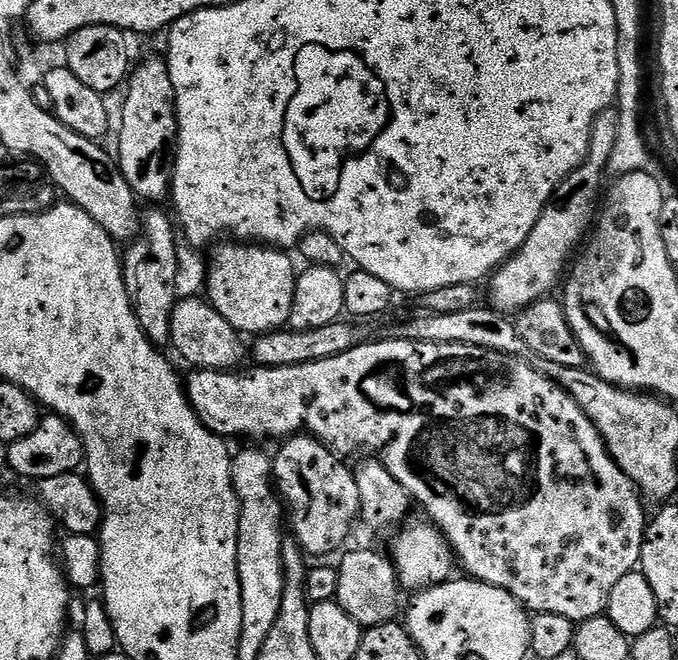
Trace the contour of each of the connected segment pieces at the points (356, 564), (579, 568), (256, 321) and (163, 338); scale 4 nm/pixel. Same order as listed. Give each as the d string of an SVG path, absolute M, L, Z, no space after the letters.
M356 548L353 552L345 551L339 557L340 564L336 568L338 574L338 590L336 604L360 624L361 629L373 628L379 624L391 624L401 615L400 595L402 589L396 574L396 565L387 555L375 552L372 548Z
M389 338L389 340L380 340L377 344L368 344L362 342L357 348L351 348L346 354L338 354L334 358L326 358L318 362L306 362L291 368L290 366L278 366L277 368L265 368L263 366L253 367L252 376L245 370L229 370L227 372L219 372L218 370L210 370L202 368L199 370L189 371L189 376L186 376L186 391L188 401L192 403L192 409L198 414L198 418L206 425L214 434L225 438L233 438L232 436L249 436L252 440L276 440L275 442L283 442L289 436L299 436L307 434L315 436L326 447L332 449L333 452L341 457L348 458L351 452L360 452L363 448L369 448L369 453L378 454L378 458L386 466L386 470L390 470L390 474L394 474L394 478L408 491L409 496L417 505L421 504L424 507L423 515L427 517L431 523L439 528L441 534L446 537L448 544L453 550L453 553L458 561L461 569L465 568L467 575L473 580L481 580L490 586L498 586L502 590L506 590L516 600L519 600L525 608L533 613L549 612L550 614L562 614L562 618L579 622L581 620L589 620L595 616L603 616L608 611L608 599L610 598L610 590L614 590L616 585L622 578L626 578L626 574L637 571L640 555L642 554L642 546L644 545L644 529L646 527L646 516L644 520L644 508L646 509L645 501L640 495L640 489L636 487L635 482L630 479L624 471L614 462L614 458L608 453L606 442L602 438L602 434L594 426L594 422L582 410L582 406L578 406L576 399L557 384L555 380L549 380L548 377L533 368L527 360L520 360L516 356L507 356L501 352L494 350L486 350L482 346L466 346L465 344L427 344L421 340L397 340Z
M220 242L211 249L212 261L208 264L208 293L206 299L234 330L241 334L256 332L267 334L281 331L288 324L288 319L294 306L294 290L298 268L292 265L292 260L287 251L275 246L261 246L256 242Z
M152 206L142 216L142 234L127 245L122 252L124 285L132 303L134 314L148 335L151 344L164 346L172 338L172 312L178 303L176 279L180 276L180 260L176 257L178 228L173 217L163 212L163 207Z

